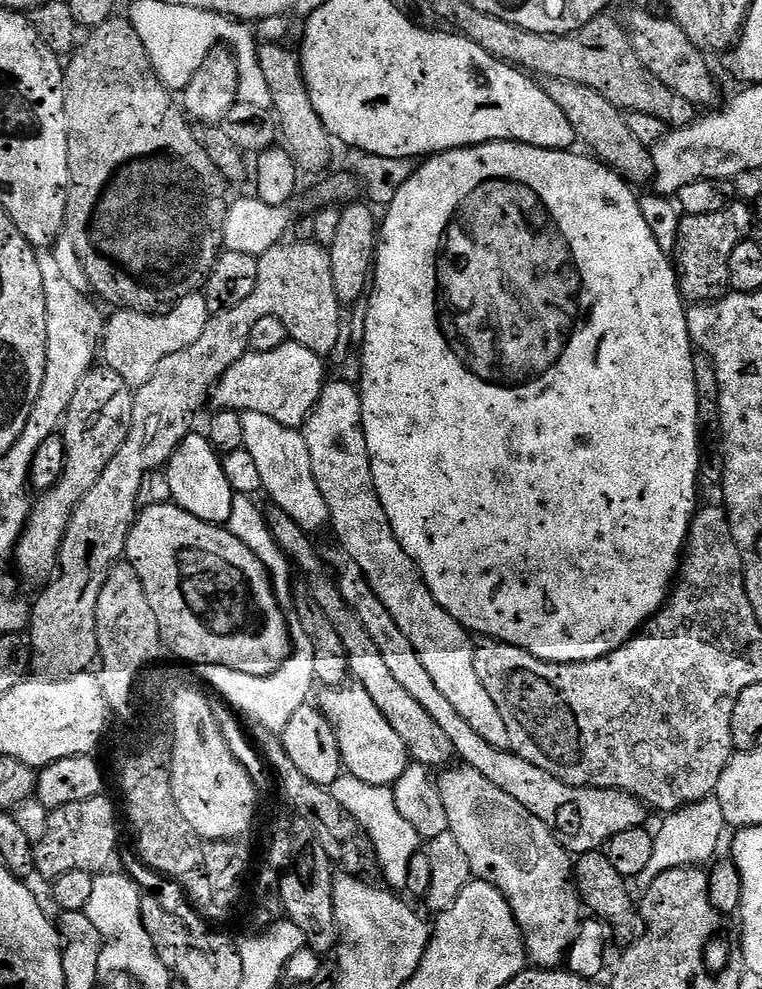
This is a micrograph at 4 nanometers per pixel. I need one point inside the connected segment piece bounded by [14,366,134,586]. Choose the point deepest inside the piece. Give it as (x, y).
(96, 424)

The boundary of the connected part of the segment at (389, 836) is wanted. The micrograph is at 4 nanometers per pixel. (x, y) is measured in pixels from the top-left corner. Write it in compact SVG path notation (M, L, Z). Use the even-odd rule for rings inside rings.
M341 774L332 784L331 790L334 798L342 802L344 809L352 815L353 820L359 822L360 828L370 838L376 851L376 867L379 875L384 875L383 883L392 890L406 889L406 874L410 872L410 858L414 858L414 854L421 851L422 837L418 830L414 830L414 826L410 826L410 822L406 822L406 818L402 818L401 812L398 811L398 802L394 802L391 787L370 786L370 782L362 782L358 774L352 774L352 776Z

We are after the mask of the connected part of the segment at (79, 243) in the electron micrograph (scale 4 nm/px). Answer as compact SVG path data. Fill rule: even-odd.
M114 14L106 22L102 22L102 26L91 29L85 36L88 37L85 40L83 37L77 43L63 65L64 121L68 151L68 197L63 231L73 243L74 251L78 254L78 260L82 264L82 270L85 271L93 293L97 292L106 303L113 304L111 307L116 310L159 314L168 311L183 296L189 296L191 292L203 289L204 282L222 251L224 215L228 212L230 196L227 196L227 192L230 188L218 167L210 162L209 155L195 141L193 125L182 111L177 97L176 100L172 97L175 95L164 87L164 83L152 69L152 63L146 54L146 46L142 46L142 38L138 38L138 30L134 30L131 19L124 17L123 20L120 14Z

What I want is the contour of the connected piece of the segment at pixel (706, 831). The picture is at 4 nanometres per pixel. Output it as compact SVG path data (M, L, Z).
M715 795L688 804L676 812L669 812L661 820L664 821L661 822L660 829L655 829L654 832L656 838L654 854L650 857L646 870L642 870L642 874L638 878L639 883L644 886L654 882L654 878L658 878L658 874L666 874L666 870L707 865L717 855L715 852L719 850L720 839L723 838L724 831L726 831L722 809Z

